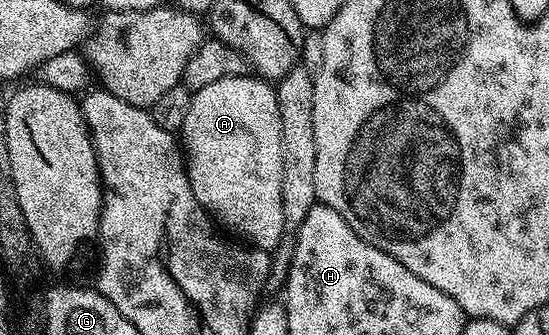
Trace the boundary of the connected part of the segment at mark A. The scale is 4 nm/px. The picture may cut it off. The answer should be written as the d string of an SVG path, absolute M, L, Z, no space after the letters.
M250 73L212 81L212 85L204 85L204 89L191 94L180 135L184 140L186 176L198 204L231 236L251 247L273 252L283 242L282 235L286 231L284 204L280 202L280 109L276 105L275 88L267 80Z

